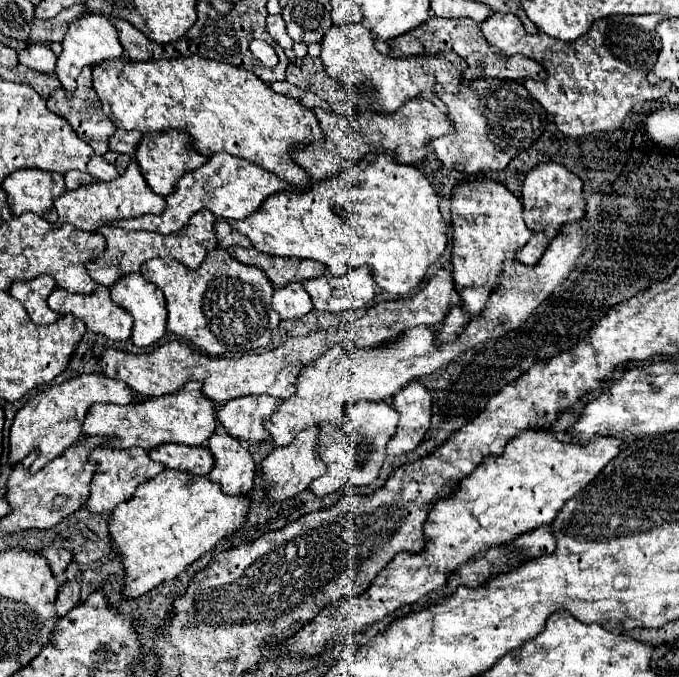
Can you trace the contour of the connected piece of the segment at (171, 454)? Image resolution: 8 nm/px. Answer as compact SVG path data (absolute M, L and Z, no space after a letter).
M164 444L150 452L154 462L162 462L166 468L184 470L190 474L206 476L214 468L212 452L206 446L184 446L184 444Z

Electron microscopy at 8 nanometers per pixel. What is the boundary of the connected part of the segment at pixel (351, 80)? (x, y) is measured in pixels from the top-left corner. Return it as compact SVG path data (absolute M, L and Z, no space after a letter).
M346 24L346 26L332 26L322 38L322 56L320 60L326 66L326 72L348 84L350 98L358 106L358 110L370 112L396 112L406 100L422 94L432 92L434 82L440 82L448 92L458 90L462 80L462 70L466 62L452 50L438 52L430 56L410 56L410 58L394 58L388 54L380 54L374 48L374 40L370 30L362 24Z

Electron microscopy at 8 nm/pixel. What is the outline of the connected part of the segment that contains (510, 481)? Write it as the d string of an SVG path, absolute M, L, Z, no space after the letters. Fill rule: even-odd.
M524 430L516 434L514 438L508 440L506 448L502 454L490 454L486 456L480 466L460 482L458 492L454 492L450 498L436 502L434 510L430 510L428 520L424 524L424 534L426 534L426 548L418 554L398 554L380 574L374 578L372 586L360 594L358 598L342 598L336 604L324 606L324 610L308 622L292 640L282 642L286 644L286 650L290 654L300 652L300 654L318 654L324 650L328 642L342 642L346 636L364 630L370 624L380 622L386 614L404 610L412 604L422 602L428 594L442 590L446 584L450 572L454 572L466 558L474 558L474 554L482 554L488 546L496 546L502 542L508 542L510 538L516 538L518 534L538 528L540 524L550 524L560 508L566 504L566 500L574 498L578 490L584 490L600 472L602 468L614 460L620 454L622 440L612 438L612 436L596 436L588 444L572 444L572 442L560 442L556 440L556 434L550 430ZM306 642L314 642L310 650L298 650L298 646L306 646Z

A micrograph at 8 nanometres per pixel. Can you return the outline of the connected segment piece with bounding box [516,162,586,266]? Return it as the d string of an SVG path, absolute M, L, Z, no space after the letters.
M556 162L538 164L524 178L522 204L524 204L524 222L530 228L532 238L524 248L516 252L516 260L528 266L528 264L536 264L542 258L544 250L548 248L552 238L560 232L562 224L584 216L586 202L582 198L582 180L562 164L556 164Z

